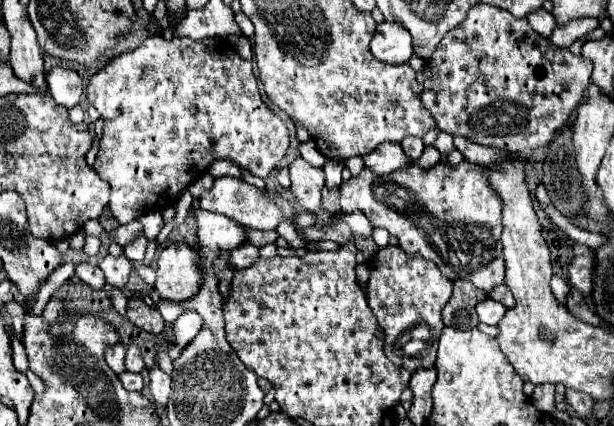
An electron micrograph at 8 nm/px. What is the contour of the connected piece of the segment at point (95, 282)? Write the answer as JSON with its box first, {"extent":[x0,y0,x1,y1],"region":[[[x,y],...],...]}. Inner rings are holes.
{"extent":[75,263,105,289],"region":[[[79,263],[75,267],[75,277],[79,277],[83,283],[87,283],[93,289],[103,289],[105,287],[105,275],[99,267],[91,263]]]}

